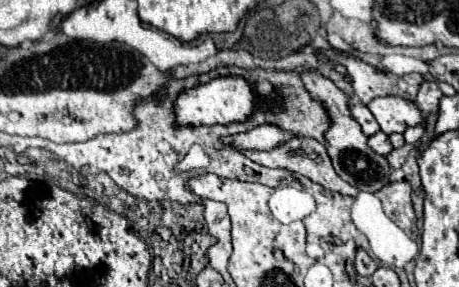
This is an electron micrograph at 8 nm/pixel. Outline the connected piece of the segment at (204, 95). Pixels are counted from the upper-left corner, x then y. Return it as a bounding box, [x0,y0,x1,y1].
[175,77,257,125]

